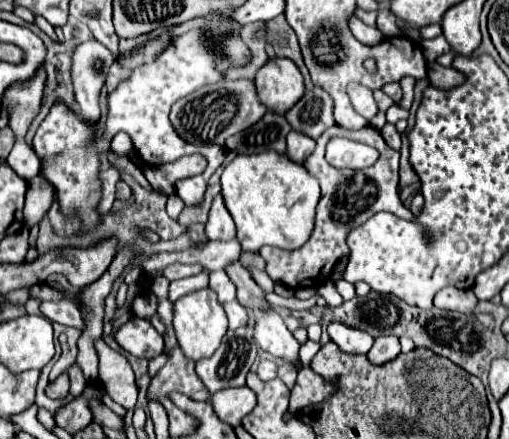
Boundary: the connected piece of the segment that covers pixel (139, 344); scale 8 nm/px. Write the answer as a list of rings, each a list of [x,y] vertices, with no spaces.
[[[130,319],[114,333],[114,339],[134,357],[152,359],[164,351],[164,339],[146,319]]]

